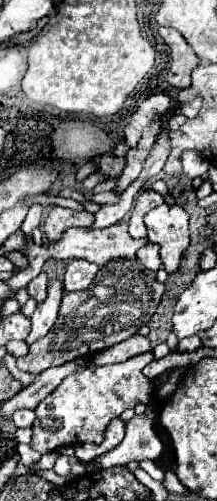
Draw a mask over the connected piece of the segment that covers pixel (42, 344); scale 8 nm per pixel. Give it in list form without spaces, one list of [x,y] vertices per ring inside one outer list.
[[[138,260],[110,262],[106,268],[100,268],[92,286],[78,292],[66,292],[62,296],[60,314],[52,330],[32,344],[28,354],[18,358],[16,364],[20,370],[36,376],[50,366],[62,366],[88,352],[110,348],[136,334],[140,326],[148,324],[162,294],[164,284],[156,280],[156,272],[148,274],[148,270],[144,270]]]

